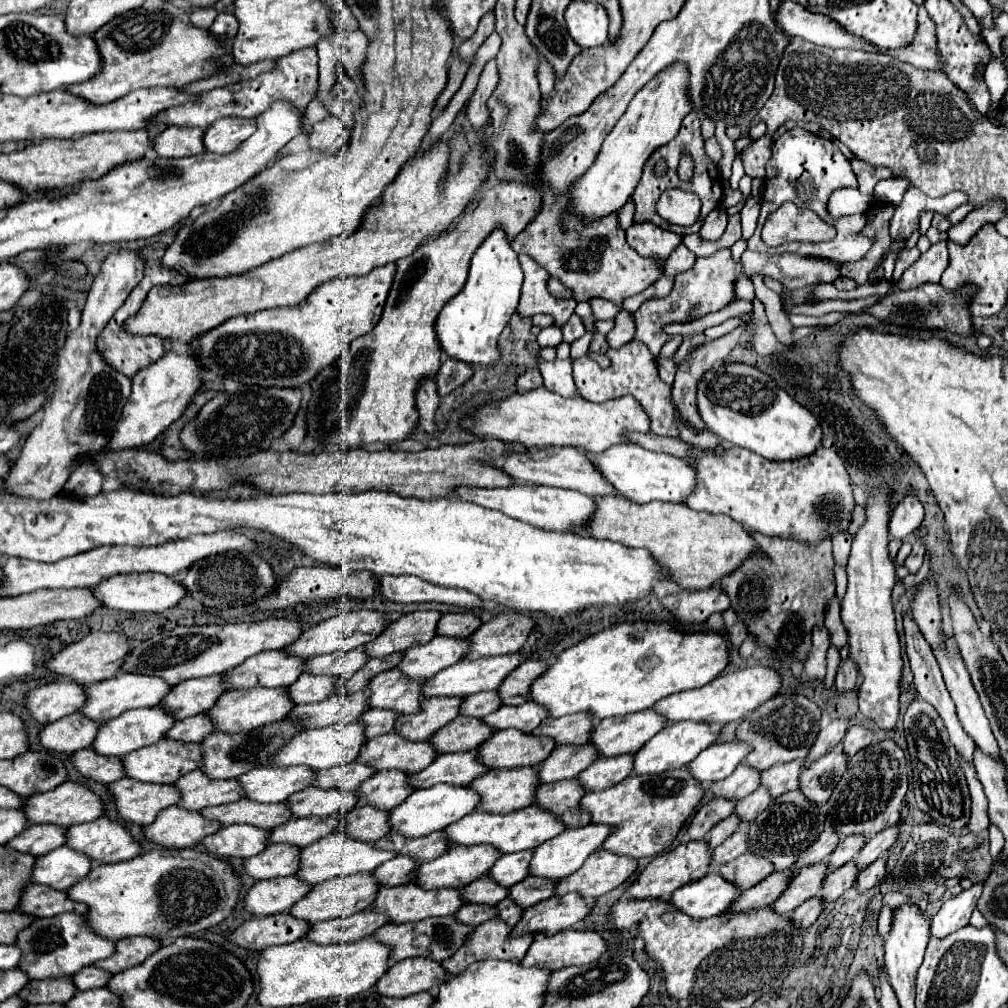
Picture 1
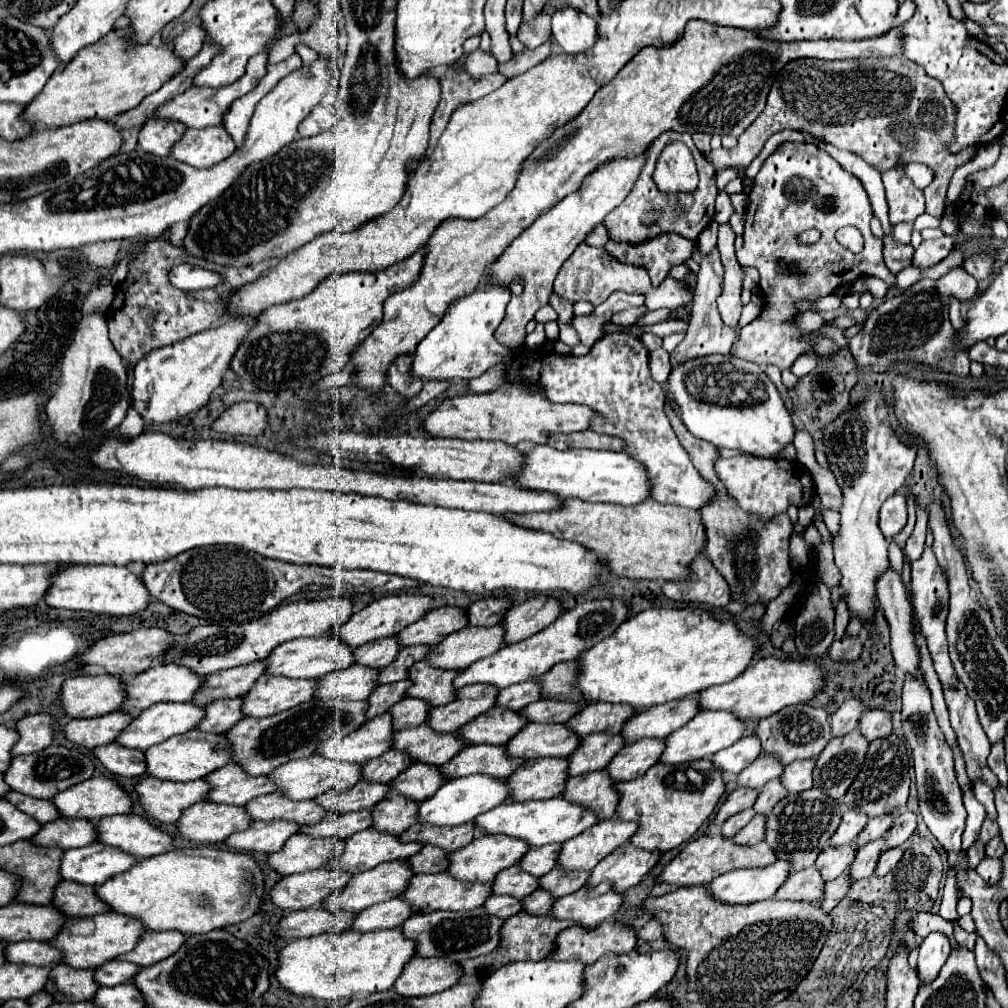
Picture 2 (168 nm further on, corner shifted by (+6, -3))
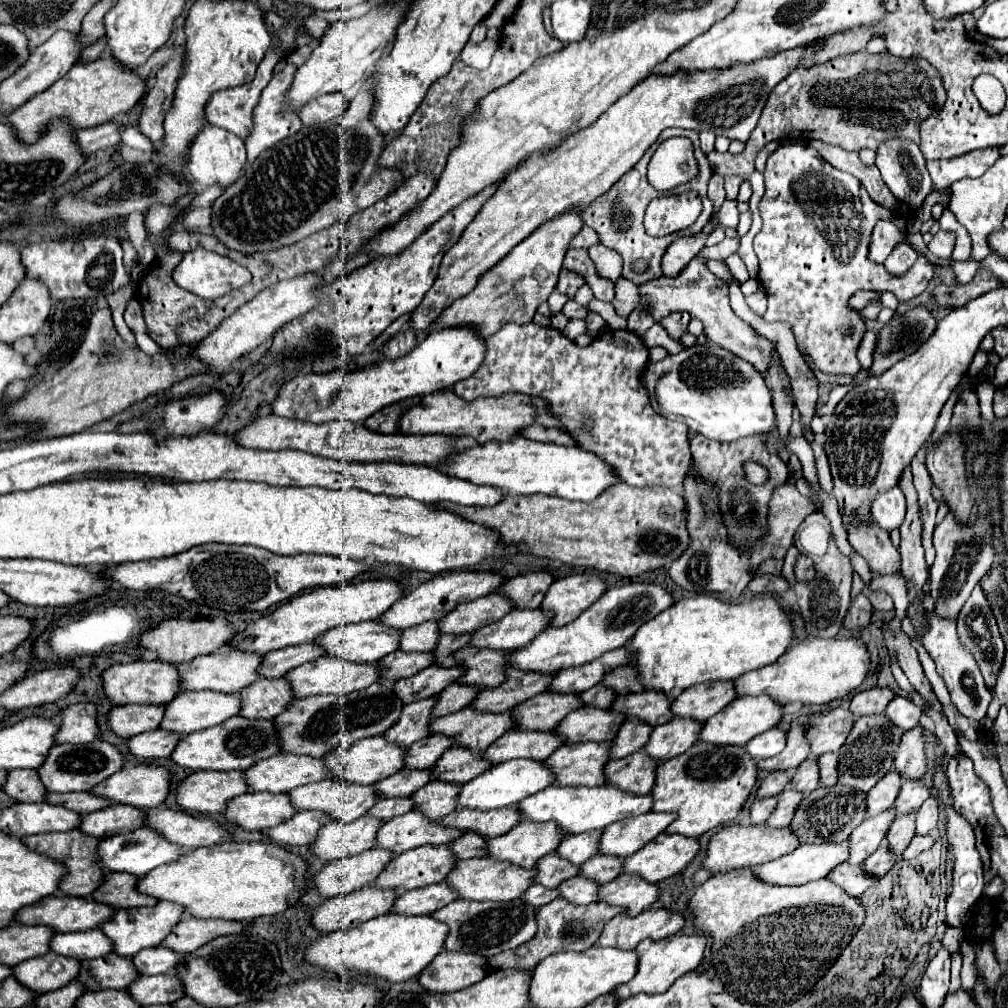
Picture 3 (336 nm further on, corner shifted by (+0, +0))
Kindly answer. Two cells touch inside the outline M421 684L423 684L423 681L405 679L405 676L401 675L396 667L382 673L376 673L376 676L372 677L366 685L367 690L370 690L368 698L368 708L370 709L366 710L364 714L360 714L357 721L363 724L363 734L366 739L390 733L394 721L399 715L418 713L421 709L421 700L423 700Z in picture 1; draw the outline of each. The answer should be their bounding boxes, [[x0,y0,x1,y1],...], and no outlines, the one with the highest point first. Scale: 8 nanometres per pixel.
[[366,667,423,715],[357,708,399,739]]

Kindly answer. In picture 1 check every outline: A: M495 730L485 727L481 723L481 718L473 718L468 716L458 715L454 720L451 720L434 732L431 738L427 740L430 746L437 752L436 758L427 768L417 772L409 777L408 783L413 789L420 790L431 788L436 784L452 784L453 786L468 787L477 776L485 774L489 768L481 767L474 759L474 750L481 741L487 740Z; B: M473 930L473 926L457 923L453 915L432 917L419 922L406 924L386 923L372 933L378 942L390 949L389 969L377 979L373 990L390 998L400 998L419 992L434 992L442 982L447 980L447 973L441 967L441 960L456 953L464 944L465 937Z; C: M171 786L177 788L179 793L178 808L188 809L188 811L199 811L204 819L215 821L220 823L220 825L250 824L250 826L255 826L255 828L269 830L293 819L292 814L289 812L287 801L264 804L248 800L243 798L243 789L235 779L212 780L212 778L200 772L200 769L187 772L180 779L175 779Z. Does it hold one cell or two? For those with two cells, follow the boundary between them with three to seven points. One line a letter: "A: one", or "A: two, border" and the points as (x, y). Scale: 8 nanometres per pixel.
A: two, border (473, 751), (439, 753), (437, 755)
B: two, border (440, 962), (427, 957), (414, 956), (396, 961), (391, 965)
C: two, border (243, 798), (220, 805), (206, 806), (199, 811)

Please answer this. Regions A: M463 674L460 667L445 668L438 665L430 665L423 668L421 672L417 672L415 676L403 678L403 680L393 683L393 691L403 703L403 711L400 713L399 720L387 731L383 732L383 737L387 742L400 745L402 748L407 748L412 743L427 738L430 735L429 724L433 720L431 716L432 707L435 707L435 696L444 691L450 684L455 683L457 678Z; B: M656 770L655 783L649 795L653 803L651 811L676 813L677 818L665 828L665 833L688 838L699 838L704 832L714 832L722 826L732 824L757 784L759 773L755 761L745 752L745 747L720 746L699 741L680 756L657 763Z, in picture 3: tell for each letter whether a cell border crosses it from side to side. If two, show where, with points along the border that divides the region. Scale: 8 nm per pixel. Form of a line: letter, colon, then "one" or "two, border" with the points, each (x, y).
A: two, border (434, 697), (429, 696), (405, 704)
B: one

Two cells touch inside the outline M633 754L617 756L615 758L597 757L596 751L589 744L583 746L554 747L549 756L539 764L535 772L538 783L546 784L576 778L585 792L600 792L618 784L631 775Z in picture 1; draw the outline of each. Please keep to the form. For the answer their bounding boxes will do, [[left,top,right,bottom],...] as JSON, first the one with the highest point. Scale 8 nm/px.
[[535,744,597,784],[576,754,633,792]]

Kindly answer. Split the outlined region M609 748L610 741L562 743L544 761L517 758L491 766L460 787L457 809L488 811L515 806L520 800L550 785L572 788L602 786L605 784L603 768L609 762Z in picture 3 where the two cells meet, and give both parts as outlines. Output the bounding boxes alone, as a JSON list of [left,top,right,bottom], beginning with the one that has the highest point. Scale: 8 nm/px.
[[543,742,609,787],[457,758,553,810]]

